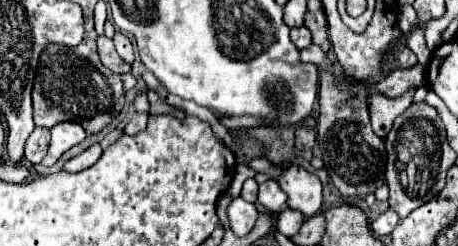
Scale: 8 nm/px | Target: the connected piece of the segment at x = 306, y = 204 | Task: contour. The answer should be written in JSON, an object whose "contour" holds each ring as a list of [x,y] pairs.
{"contour":[[[287,166],[275,182],[287,194],[291,208],[303,212],[307,218],[321,212],[321,180],[315,174],[309,174],[301,166]]]}

